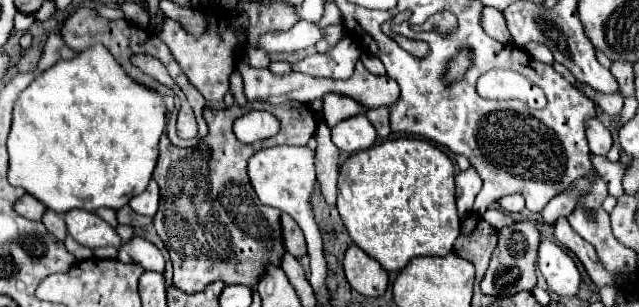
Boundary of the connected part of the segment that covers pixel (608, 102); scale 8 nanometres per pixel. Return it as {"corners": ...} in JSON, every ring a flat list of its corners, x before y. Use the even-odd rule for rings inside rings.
{"corners":[[579,84,577,88,579,88,579,92,583,92,587,98,591,98,609,116,615,116,615,114,621,112,621,106,623,106,623,96,621,94,603,94,603,92,593,90,589,84]]}

